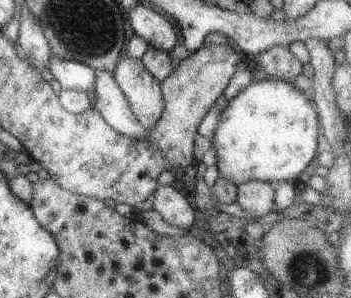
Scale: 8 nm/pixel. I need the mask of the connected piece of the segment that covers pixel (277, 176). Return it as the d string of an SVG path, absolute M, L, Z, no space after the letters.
M265 75L256 77L245 90L242 90L235 98L228 100L228 106L220 114L219 120L216 124L217 128L213 133L213 138L210 138L210 142L213 143L213 148L216 150L216 165L219 171L219 176L229 182L232 182L233 184L236 184L236 186L239 186L247 181L261 181L274 184L293 181L293 183L299 184L305 177L304 169L309 166L309 162L311 162L311 160L315 158L315 154L317 154L317 143L320 134L320 124L318 118L318 112L313 104L313 100L310 99L309 96L307 97L304 91L297 90L292 83L280 81L275 78L269 78Z

